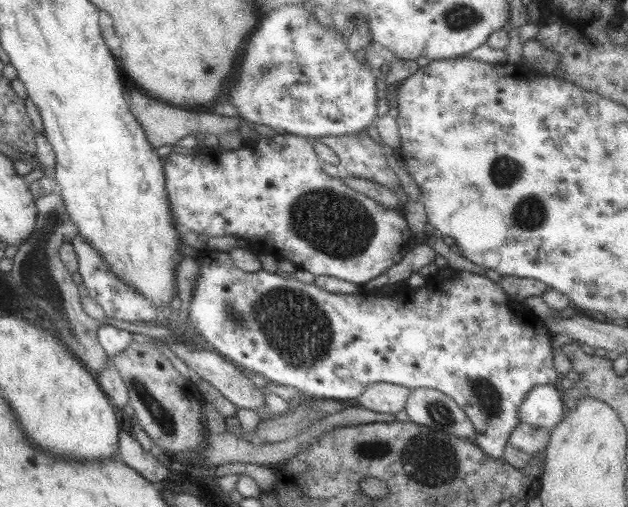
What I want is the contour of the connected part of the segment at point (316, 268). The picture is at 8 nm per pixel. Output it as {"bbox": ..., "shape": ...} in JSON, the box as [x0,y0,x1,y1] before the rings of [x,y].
{"bbox":[163,134,416,286],"shape":[[[274,134],[272,137],[260,136],[256,141],[252,141],[252,147],[242,147],[233,151],[221,151],[220,149],[211,149],[203,146],[195,148],[191,155],[181,155],[180,153],[171,152],[163,164],[164,170],[164,188],[166,188],[166,196],[168,196],[168,204],[170,204],[170,213],[172,219],[178,225],[188,227],[195,234],[204,234],[207,237],[220,237],[222,235],[231,235],[232,237],[244,239],[257,252],[270,254],[276,259],[288,259],[292,261],[296,269],[308,271],[312,275],[329,275],[336,279],[343,279],[356,286],[363,286],[370,279],[378,277],[384,273],[389,267],[398,263],[407,251],[410,251],[416,243],[416,238],[412,236],[412,232],[408,230],[408,224],[404,219],[402,212],[385,208],[377,201],[366,197],[362,192],[358,192],[350,187],[346,187],[344,182],[338,177],[330,177],[326,172],[322,171],[322,165],[338,165],[338,157],[326,145],[323,145],[320,138],[304,138],[300,135],[292,134]]]}

